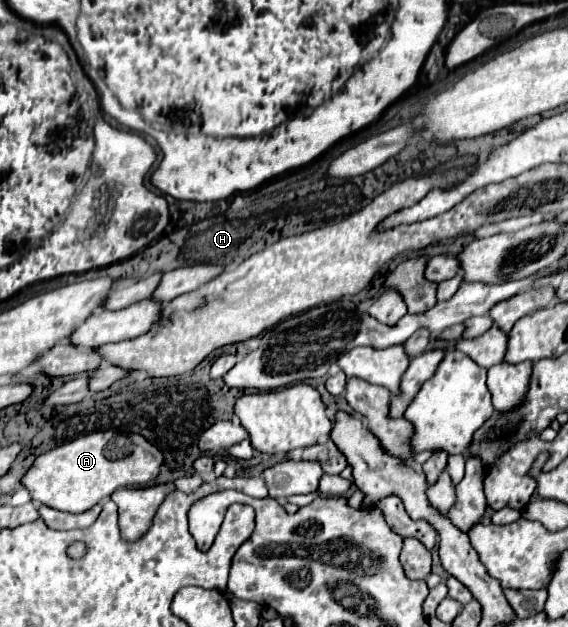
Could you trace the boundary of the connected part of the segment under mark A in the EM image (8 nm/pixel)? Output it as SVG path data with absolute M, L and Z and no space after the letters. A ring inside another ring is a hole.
M113 430L93 432L41 454L23 476L23 484L35 502L75 514L101 504L117 488L153 482L159 476L163 462L163 452L141 434L119 434Z

